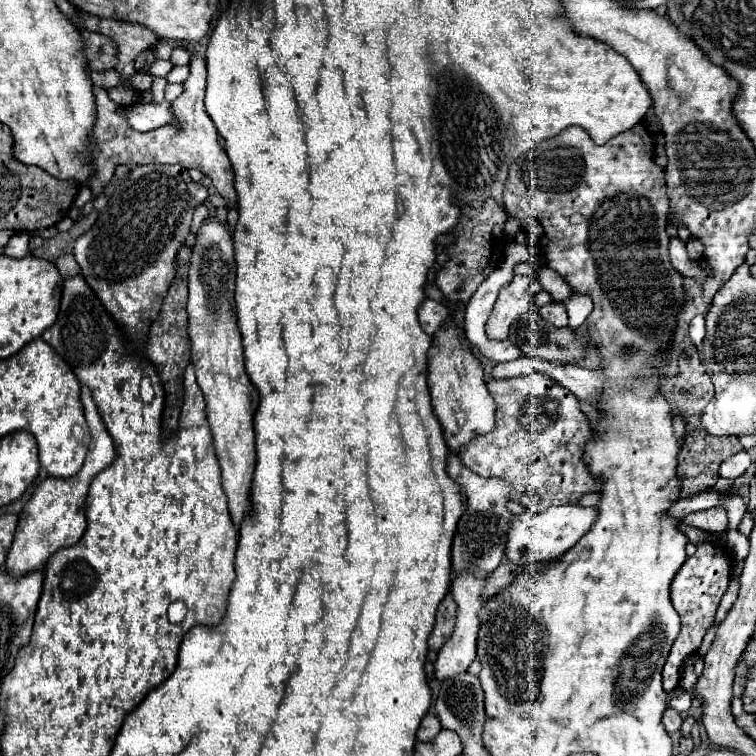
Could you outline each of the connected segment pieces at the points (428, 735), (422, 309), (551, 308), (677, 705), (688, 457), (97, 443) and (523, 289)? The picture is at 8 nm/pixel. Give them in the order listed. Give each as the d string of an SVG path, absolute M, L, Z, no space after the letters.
M426 715L426 717L422 719L418 731L416 731L416 741L432 741L432 737L436 737L440 729L442 729L442 727L440 727L438 717L436 717L436 715Z
M424 299L418 307L420 325L428 335L436 333L448 315L450 315L450 311L440 301L434 301L434 299Z
M548 303L544 307L540 307L540 315L542 319L550 321L554 327L566 327L568 325L568 315L562 303Z
M680 694L670 700L669 706L676 709L676 711L686 711L692 704L692 696L690 694Z
M700 417L696 421L690 421L684 445L682 445L680 455L678 455L678 477L682 481L682 497L686 497L686 495L690 497L694 493L710 489L716 483L716 479L718 479L718 467L720 467L720 463L726 457L738 453L740 449L742 449L742 445L740 445L740 441L736 437L708 435L702 429L702 425L700 425Z
M82 387L80 399L82 399L84 417L88 421L90 435L92 435L86 461L84 461L82 469L76 475L68 477L68 479L46 477L44 481L38 483L34 495L26 501L22 513L20 513L20 521L18 521L14 543L12 543L12 547L8 551L8 559L6 559L6 571L10 575L14 575L14 577L20 577L20 575L32 573L36 569L42 569L46 565L46 561L58 549L74 545L84 535L84 531L86 531L86 499L88 499L90 483L116 457L114 441L112 441L110 433L106 431L106 425L104 425L100 413L96 409L96 403L94 403L92 393L88 391L88 387Z
M516 275L512 283L500 291L498 301L486 323L486 335L494 341L508 339L508 329L512 321L528 311L532 295L538 289L540 289L540 283L536 281L536 277Z

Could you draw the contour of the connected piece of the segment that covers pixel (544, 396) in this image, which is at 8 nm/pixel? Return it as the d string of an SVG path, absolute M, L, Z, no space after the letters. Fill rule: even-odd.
M526 375L518 379L488 379L486 387L496 401L496 425L494 431L476 437L468 443L468 447L460 449L458 457L468 469L482 477L506 479L512 487L510 497L534 511L542 511L552 505L576 503L580 495L598 491L600 481L590 477L586 465L582 465L582 449L592 437L590 423L578 409L578 399L568 389L542 375Z

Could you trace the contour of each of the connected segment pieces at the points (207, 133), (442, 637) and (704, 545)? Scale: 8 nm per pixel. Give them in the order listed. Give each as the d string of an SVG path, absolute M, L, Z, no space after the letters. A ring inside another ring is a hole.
M196 55L190 61L190 77L184 83L184 93L172 103L172 111L178 119L176 125L166 125L160 129L154 129L150 133L138 133L126 123L126 109L116 105L108 93L100 87L94 89L96 93L96 125L94 125L94 163L96 163L96 175L90 179L90 189L94 195L100 195L104 191L104 185L112 179L114 169L118 165L126 165L128 169L134 169L138 165L148 163L170 163L170 165L182 165L200 169L204 175L208 175L218 189L218 193L226 199L226 209L232 209L236 205L236 191L234 191L234 169L226 155L226 151L218 143L218 131L208 117L204 109L204 85L206 85L206 65L204 57Z
M448 593L440 605L438 605L438 611L436 611L436 623L434 623L434 629L428 637L428 647L438 651L444 641L452 635L454 631L454 625L456 625L456 611L458 611L458 605L454 601L454 597Z
M702 541L696 545L696 553L686 559L682 569L674 577L674 581L672 581L672 603L674 603L674 609L678 611L678 615L682 619L682 629L680 629L678 639L672 645L672 651L668 655L664 671L662 671L666 693L670 693L672 689L678 687L680 663L698 651L698 647L704 639L704 633L712 627L718 603L720 603L722 595L726 593L728 583L730 583L730 567L732 567L730 557L722 545Z

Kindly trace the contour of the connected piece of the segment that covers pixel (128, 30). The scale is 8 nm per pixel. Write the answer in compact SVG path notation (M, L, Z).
M82 13L82 19L84 19L84 27L88 31L108 35L110 39L116 41L116 45L118 45L116 71L124 79L128 79L136 73L134 59L138 57L138 53L152 49L158 41L158 37L154 33L150 33L148 29L144 29L142 25L136 25L136 23L120 23L114 19L100 19L100 17L92 17L88 13Z

